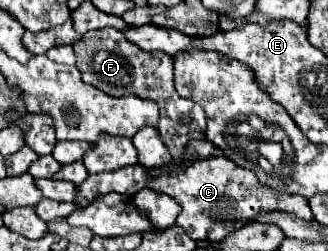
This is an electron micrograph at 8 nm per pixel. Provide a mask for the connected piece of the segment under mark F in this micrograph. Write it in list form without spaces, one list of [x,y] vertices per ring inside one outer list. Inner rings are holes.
[[[105,27],[97,31],[85,33],[77,43],[73,43],[77,55],[77,69],[81,79],[87,85],[101,89],[107,95],[131,95],[131,93],[109,93],[109,91],[133,91],[133,95],[141,99],[151,99],[159,103],[161,119],[159,119],[159,135],[173,159],[183,159],[189,141],[205,139],[205,111],[197,107],[191,99],[177,95],[173,87],[173,57],[161,51],[145,53],[137,45],[129,43],[121,31]],[[189,115],[193,121],[189,125],[179,125],[179,119]]]

